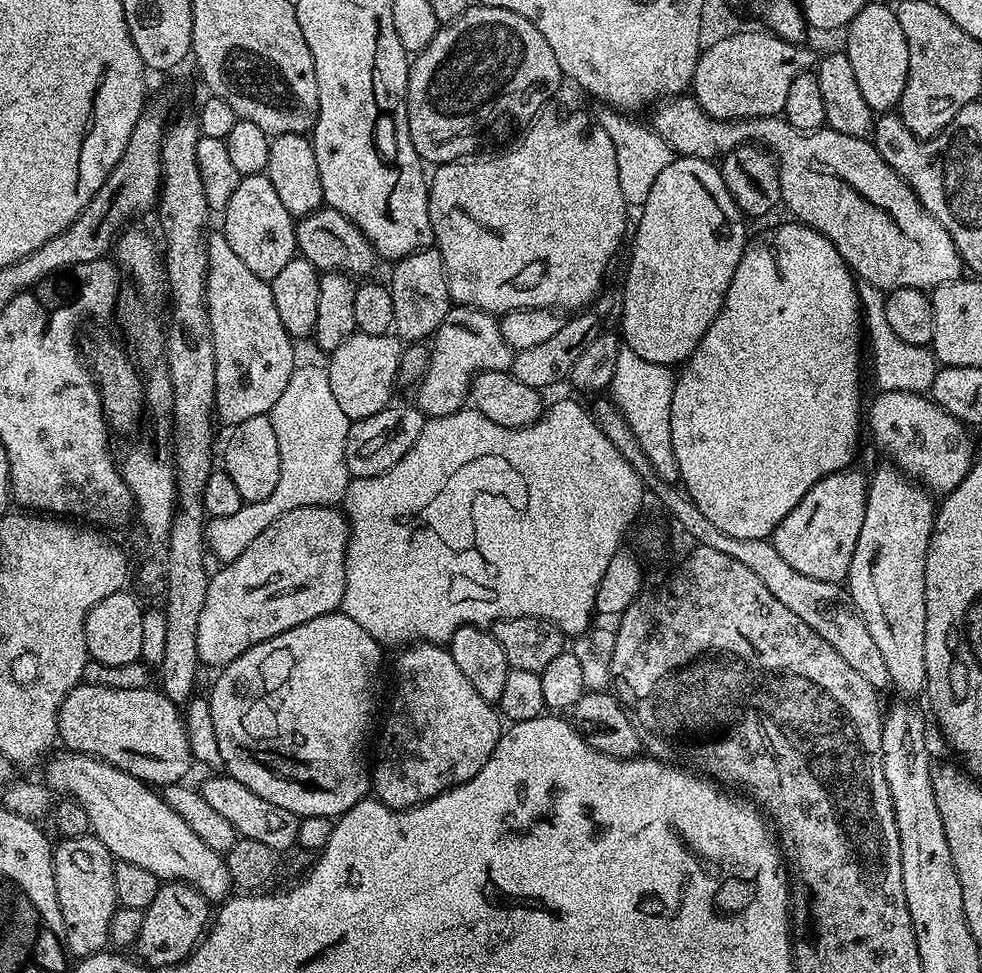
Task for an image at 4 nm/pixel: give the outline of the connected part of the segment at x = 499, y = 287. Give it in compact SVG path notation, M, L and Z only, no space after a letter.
M548 106L537 112L536 119L527 125L523 135L511 146L505 147L495 154L485 155L483 158L465 158L439 165L433 176L431 173L428 185L428 217L432 227L432 238L434 247L442 254L442 262L446 266L448 292L457 305L477 308L493 314L503 314L510 310L522 310L523 308L550 308L553 310L576 308L572 310L584 310L591 305L588 303L599 294L600 287L604 284L608 263L615 258L616 251L619 250L620 243L624 240L624 231L627 228L629 231L630 228L630 220L628 224L630 208L624 203L621 187L618 184L614 144L602 126L596 124L587 111L572 112L569 116L563 116L558 109L552 107Z

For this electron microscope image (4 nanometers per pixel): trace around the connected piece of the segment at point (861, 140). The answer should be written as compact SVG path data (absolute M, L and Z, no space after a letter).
M681 94L665 99L663 102L655 105L654 111L656 113L653 114L652 121L650 121L651 127L655 129L655 132L662 139L666 140L676 154L681 156L693 156L694 158L715 161L717 158L722 158L728 152L732 152L744 144L754 144L768 149L775 156L776 166L780 169L780 199L783 207L788 207L796 215L793 217L799 223L810 226L814 230L818 230L826 238L830 238L830 242L834 242L838 254L842 254L842 258L847 262L849 268L852 269L853 273L863 283L873 284L881 292L887 294L899 288L931 290L942 286L946 282L954 282L955 280L961 279L963 272L960 271L965 271L966 265L960 256L960 251L954 246L954 242L950 238L946 226L942 226L942 222L938 222L938 218L934 218L934 214L930 214L924 209L922 202L914 194L912 187L884 161L882 154L878 154L876 145L872 143L871 139L863 136L851 136L850 134L838 134L833 128L827 126L819 128L817 132L799 132L797 128L791 128L787 120L780 116L759 116L758 118L750 118L749 120L715 120L713 116L706 114L698 107L695 96L691 94Z

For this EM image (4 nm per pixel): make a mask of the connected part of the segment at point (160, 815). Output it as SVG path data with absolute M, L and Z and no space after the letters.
M67 750L58 752L49 755L46 760L48 788L53 793L63 794L80 803L82 810L86 810L86 818L90 818L91 831L110 850L113 859L131 862L134 866L150 870L152 874L164 882L178 879L193 885L212 904L221 903L229 897L234 885L229 874L227 859L202 841L196 832L188 826L186 820L167 804L159 791L145 784L144 781L134 778L128 772L110 766L105 760L99 760L97 756L87 756L85 752L69 752Z

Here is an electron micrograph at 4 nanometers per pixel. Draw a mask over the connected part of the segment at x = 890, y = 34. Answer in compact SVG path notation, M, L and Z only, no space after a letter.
M869 2L858 10L858 14L854 14L848 23L846 35L850 67L854 70L862 98L866 98L866 106L870 106L876 114L891 113L906 90L910 70L910 50L906 46L906 34L902 34L895 7L887 8L884 4Z

